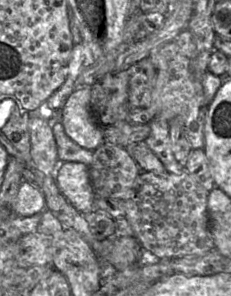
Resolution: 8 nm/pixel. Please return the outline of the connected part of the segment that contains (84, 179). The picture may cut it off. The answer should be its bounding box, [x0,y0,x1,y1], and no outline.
[55,162,96,215]

